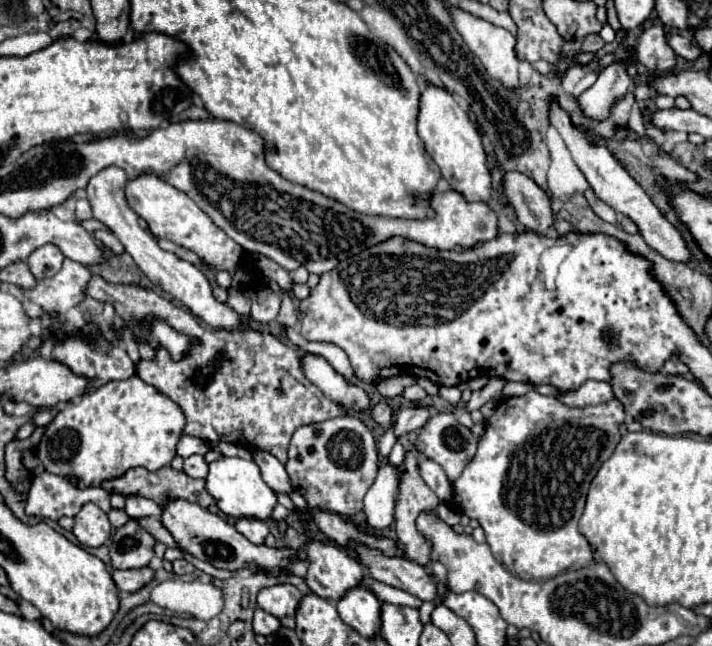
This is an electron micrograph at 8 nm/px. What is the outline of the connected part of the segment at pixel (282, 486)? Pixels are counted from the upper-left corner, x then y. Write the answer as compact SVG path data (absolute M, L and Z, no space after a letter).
M255 450L253 456L255 456L255 462L261 468L261 476L269 488L273 488L277 494L291 494L293 492L289 474L279 460L275 460L269 452L261 452L261 450Z

